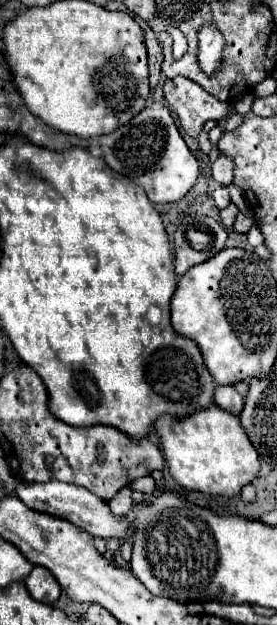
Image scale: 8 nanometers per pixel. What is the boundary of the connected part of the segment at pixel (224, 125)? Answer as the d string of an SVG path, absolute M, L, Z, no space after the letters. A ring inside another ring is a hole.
M232 113L230 117L224 117L218 121L218 127L222 131L232 131L232 129L238 129L240 127L240 121L244 121L244 117L238 117L238 113Z

